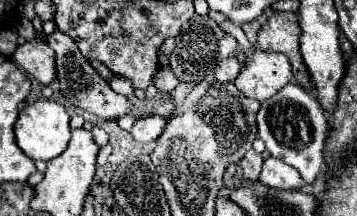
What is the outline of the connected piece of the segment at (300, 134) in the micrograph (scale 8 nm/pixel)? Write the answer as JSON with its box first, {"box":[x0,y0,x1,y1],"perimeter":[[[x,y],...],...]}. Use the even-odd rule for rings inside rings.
{"box":[258,83,328,183],"perimeter":[[[298,83],[284,85],[276,95],[260,103],[258,111],[258,137],[266,143],[272,157],[282,159],[286,165],[296,167],[306,183],[314,183],[324,171],[324,141],[328,131],[328,119],[312,93]]]}

